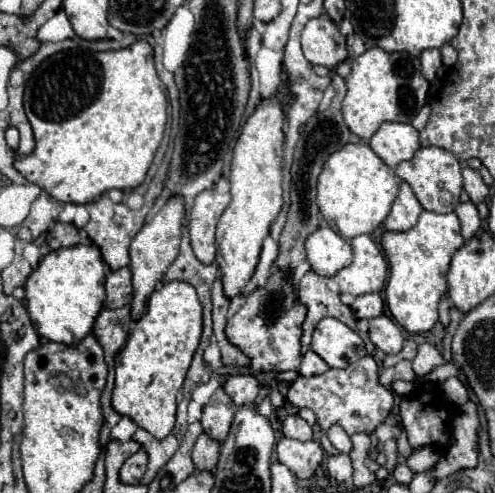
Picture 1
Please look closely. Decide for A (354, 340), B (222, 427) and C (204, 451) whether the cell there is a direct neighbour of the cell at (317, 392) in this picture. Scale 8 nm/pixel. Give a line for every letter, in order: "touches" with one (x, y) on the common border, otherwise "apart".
A: touches (349, 363)
B: apart
C: apart

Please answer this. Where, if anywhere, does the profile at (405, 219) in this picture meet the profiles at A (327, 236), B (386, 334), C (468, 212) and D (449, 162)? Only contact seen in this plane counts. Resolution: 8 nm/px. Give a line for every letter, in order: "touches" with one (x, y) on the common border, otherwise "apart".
A: apart
B: apart
C: apart
D: touches (412, 191)

